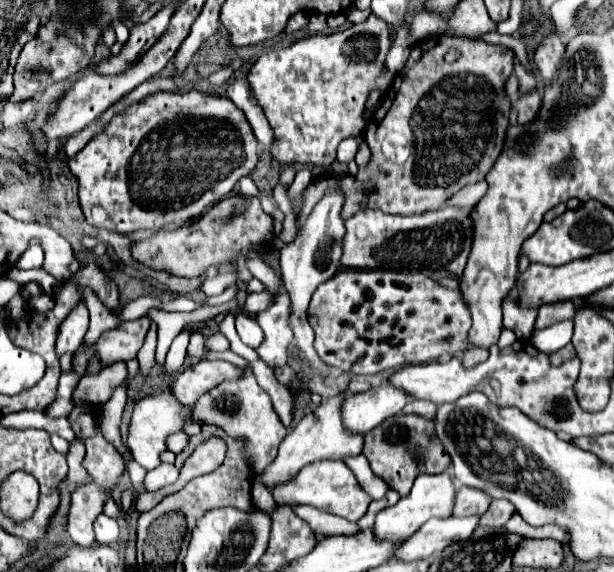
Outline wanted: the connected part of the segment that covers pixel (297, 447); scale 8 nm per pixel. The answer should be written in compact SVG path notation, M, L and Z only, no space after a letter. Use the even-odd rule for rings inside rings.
M344 394L340 396L334 396L334 398L322 398L320 406L306 414L294 430L290 430L290 434L282 440L280 444L280 450L278 450L278 456L276 460L266 466L262 472L260 472L260 482L266 486L266 488L274 488L276 484L282 484L282 482L288 482L288 478L296 476L306 464L310 462L316 462L316 460L344 460L348 456L358 456L362 454L362 446L364 446L364 436L360 434L348 434L340 422L340 402L344 400Z

